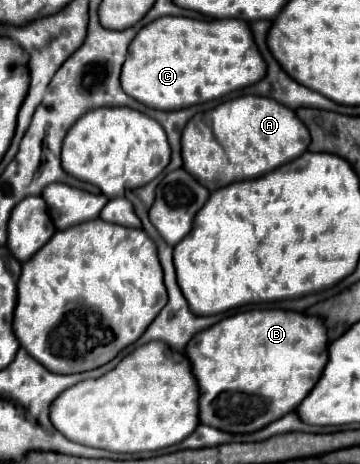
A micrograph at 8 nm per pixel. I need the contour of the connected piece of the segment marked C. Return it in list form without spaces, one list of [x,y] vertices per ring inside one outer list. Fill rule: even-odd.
[[[163,16],[143,26],[129,44],[121,84],[125,94],[157,110],[179,110],[257,84],[267,72],[245,20]]]

